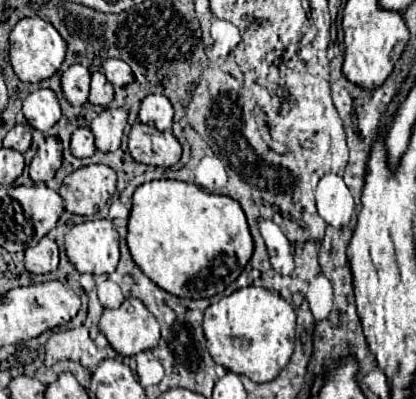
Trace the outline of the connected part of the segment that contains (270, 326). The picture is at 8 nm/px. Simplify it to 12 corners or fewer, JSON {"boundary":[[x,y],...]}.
{"boundary":[[240,288],[204,312],[216,364],[278,378],[296,344],[294,308]]}

